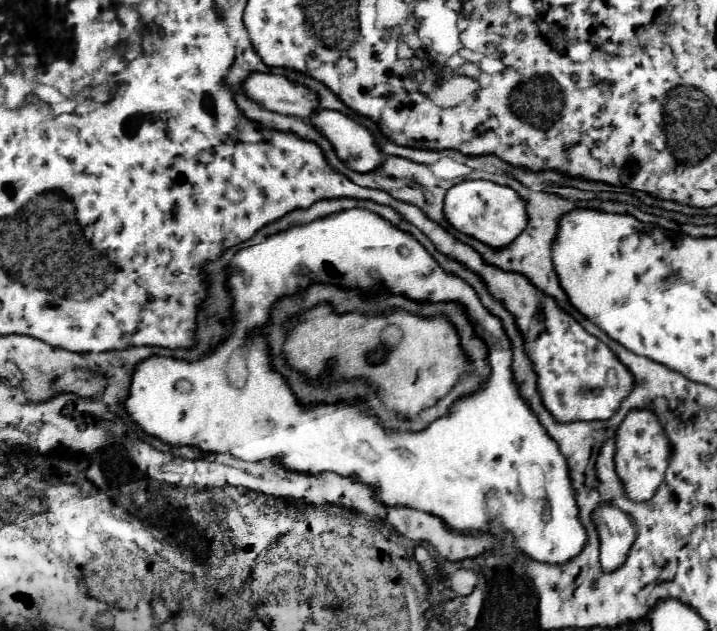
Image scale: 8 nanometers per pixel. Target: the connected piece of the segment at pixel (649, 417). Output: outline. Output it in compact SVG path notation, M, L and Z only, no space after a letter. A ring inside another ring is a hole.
M631 410L631 414L627 414L627 418L621 422L617 430L617 456L615 456L617 474L623 480L625 492L631 500L645 502L653 498L667 470L667 454L669 454L667 438L655 414L651 410Z

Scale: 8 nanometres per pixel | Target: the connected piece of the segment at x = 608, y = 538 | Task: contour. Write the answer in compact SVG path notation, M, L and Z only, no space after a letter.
M599 506L595 522L601 536L601 568L603 572L615 572L627 560L637 530L631 518L615 506Z

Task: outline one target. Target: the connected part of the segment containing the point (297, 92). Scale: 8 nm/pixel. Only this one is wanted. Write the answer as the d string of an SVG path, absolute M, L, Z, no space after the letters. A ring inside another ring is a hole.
M253 72L243 80L241 88L253 102L271 112L309 118L317 110L317 96L301 84L289 82L285 76Z

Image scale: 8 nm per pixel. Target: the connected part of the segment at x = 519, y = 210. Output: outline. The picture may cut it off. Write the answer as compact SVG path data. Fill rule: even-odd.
M463 180L449 188L445 196L445 216L461 232L487 242L489 246L509 246L527 224L527 202L509 186L489 180Z

